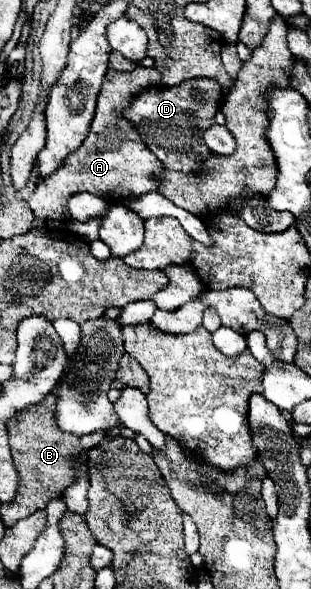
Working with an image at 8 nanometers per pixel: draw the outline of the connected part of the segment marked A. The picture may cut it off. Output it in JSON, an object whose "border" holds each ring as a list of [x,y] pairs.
{"border":[[[138,65],[130,73],[118,73],[112,69],[106,73],[88,137],[72,155],[62,161],[62,165],[52,175],[40,177],[36,181],[36,189],[30,195],[28,205],[38,219],[66,223],[70,219],[66,203],[74,193],[80,191],[104,197],[110,205],[120,203],[124,195],[144,195],[156,191],[154,175],[162,169],[162,163],[158,163],[158,159],[154,159],[154,153],[146,149],[146,145],[138,137],[138,131],[134,131],[134,125],[122,117],[126,103],[130,103],[136,93],[152,85],[158,85],[158,73],[142,65]]]}

